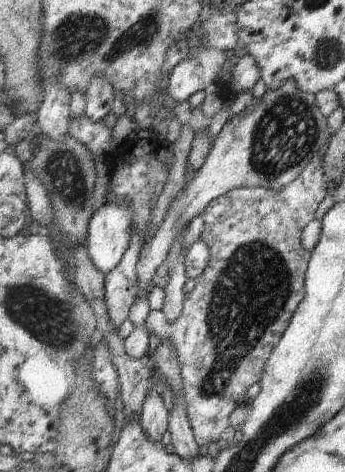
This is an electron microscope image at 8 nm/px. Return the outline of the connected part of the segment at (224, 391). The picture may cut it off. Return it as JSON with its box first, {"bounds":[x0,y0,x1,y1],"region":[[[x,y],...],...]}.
{"bounds":[168,156,328,446],"region":[[[315,156],[311,162],[303,168],[303,172],[299,172],[299,176],[297,176],[293,182],[289,182],[287,186],[283,186],[279,192],[259,187],[231,189],[229,192],[211,200],[202,212],[201,218],[203,218],[203,229],[197,240],[207,245],[209,252],[207,266],[203,268],[203,272],[201,272],[199,276],[196,276],[196,284],[191,292],[184,293],[182,308],[179,312],[179,316],[177,316],[171,323],[171,334],[169,334],[168,338],[169,342],[173,345],[173,348],[175,348],[182,384],[182,400],[184,401],[186,408],[188,423],[192,428],[194,441],[198,446],[205,446],[205,444],[207,446],[211,440],[217,441],[220,439],[221,432],[227,428],[227,417],[229,416],[229,413],[237,408],[237,406],[243,404],[243,395],[247,388],[249,388],[251,384],[259,382],[262,373],[261,370],[263,370],[263,366],[265,366],[265,360],[267,360],[267,357],[271,354],[273,346],[279,342],[279,336],[281,336],[281,332],[285,330],[285,326],[287,326],[287,322],[289,322],[289,314],[293,314],[295,306],[297,306],[299,300],[303,298],[304,274],[310,257],[310,251],[305,250],[305,248],[301,246],[300,236],[303,228],[314,219],[313,212],[315,212],[317,204],[325,198],[325,194],[328,191],[321,176],[322,164],[321,161],[317,159],[317,156]]]}

